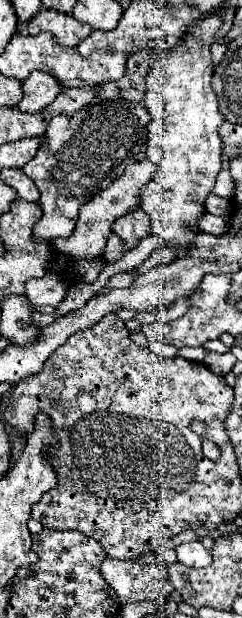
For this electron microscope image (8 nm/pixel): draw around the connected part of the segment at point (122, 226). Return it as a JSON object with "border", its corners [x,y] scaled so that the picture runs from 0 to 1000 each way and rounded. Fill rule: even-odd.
{"border":[[[558,337],[550,343],[483,353],[459,362],[459,375],[492,382],[517,405],[541,405],[574,395],[583,385],[616,379],[616,350],[591,350],[583,337]]]}

